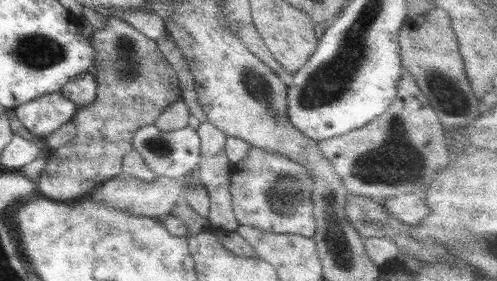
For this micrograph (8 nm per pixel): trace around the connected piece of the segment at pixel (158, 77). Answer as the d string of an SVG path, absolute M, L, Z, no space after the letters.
M104 17L104 26L92 32L93 48L97 54L95 66L96 98L93 104L78 107L72 124L76 128L74 144L51 151L46 169L37 183L40 194L49 199L72 202L91 194L103 181L122 173L122 160L127 151L133 150L135 132L142 127L155 125L157 117L171 104L181 99L179 82L169 63L163 58L159 43L147 38L126 20Z

